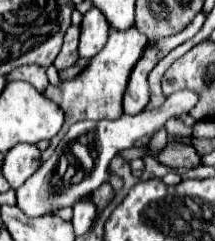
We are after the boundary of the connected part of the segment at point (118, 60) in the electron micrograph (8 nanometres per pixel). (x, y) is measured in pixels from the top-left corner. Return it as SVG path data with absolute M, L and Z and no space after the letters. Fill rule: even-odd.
M113 26L109 28L109 42L105 44L105 48L93 56L89 60L89 64L71 80L65 80L57 86L47 86L45 88L45 96L51 98L53 102L57 102L63 112L65 112L65 124L61 128L61 132L51 138L51 146L43 152L41 158L49 158L51 152L55 150L57 142L63 138L63 134L67 134L69 126L79 122L79 120L103 120L103 118L119 118L123 114L121 110L121 100L123 94L127 90L129 84L129 76L135 68L135 64L139 62L139 58L143 56L147 46L147 36L143 36L135 26L131 26L129 30L115 30Z

